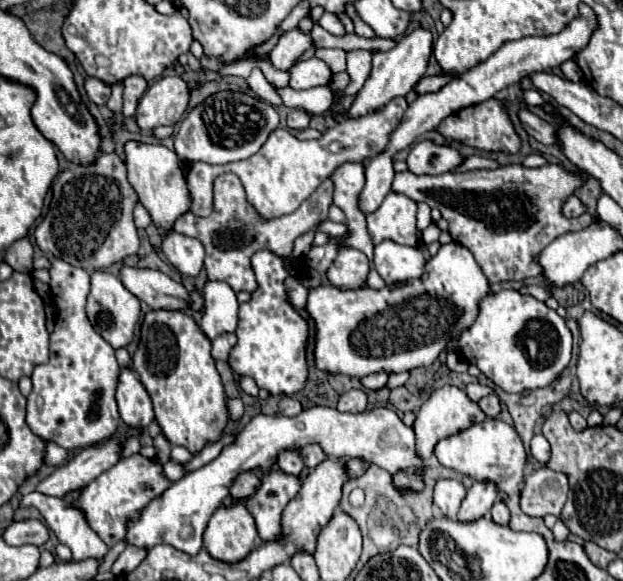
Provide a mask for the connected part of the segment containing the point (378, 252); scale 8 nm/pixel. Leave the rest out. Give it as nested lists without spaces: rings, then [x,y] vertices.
[[[381,241],[375,245],[373,263],[385,283],[405,283],[423,273],[425,257],[421,249],[405,247],[395,241]]]

